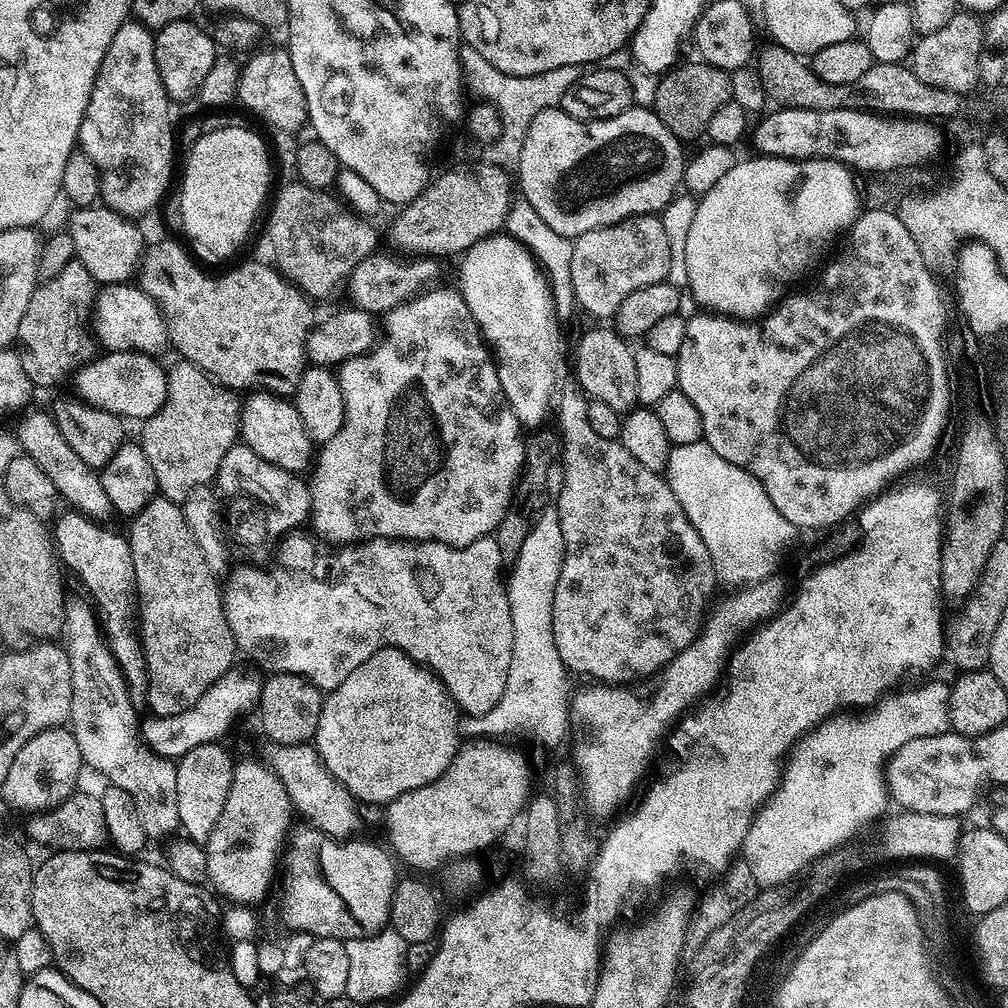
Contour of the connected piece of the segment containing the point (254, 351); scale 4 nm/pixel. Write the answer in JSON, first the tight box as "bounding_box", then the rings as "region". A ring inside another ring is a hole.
{"bounding_box":[138,240,317,397],"region":[[[172,240],[149,243],[138,269],[138,287],[160,308],[168,326],[171,347],[176,347],[183,359],[198,366],[226,388],[248,388],[252,392],[268,392],[272,396],[295,397],[306,367],[308,335],[317,319],[312,309],[313,301],[301,288],[285,279],[271,263],[259,264],[252,260],[249,264],[230,269],[225,276],[215,280],[203,272],[205,269],[181,244]]]}

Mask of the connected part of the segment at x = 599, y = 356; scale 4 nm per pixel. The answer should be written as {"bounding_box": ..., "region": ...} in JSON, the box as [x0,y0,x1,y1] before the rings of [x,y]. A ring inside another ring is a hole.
{"bounding_box":[572,326,638,414],"region":[[[596,326],[580,336],[572,364],[576,367],[576,380],[580,384],[596,384],[595,399],[606,402],[621,414],[637,407],[638,390],[634,375],[634,348],[625,337],[608,326]],[[608,327],[608,328],[604,328]]]}

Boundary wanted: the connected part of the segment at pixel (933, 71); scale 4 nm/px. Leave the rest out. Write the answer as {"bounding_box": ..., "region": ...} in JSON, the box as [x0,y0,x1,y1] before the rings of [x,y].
{"bounding_box":[910,10,984,94],"region":[[[966,10],[957,11],[954,18],[932,34],[920,36],[910,54],[910,66],[922,82],[954,90],[960,94],[973,93],[981,83],[981,56],[984,49],[984,24],[979,15]]]}

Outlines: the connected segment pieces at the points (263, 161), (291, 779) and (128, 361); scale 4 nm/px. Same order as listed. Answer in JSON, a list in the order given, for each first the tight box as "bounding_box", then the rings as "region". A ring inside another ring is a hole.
[{"bounding_box":[178,128,272,265],"region":[[[216,128],[213,132],[212,129],[205,130],[198,142],[194,142],[194,146],[187,149],[186,155],[188,157],[184,160],[184,181],[181,182],[178,193],[183,235],[188,235],[187,243],[190,245],[191,255],[197,261],[208,265],[216,264],[219,260],[228,260],[243,246],[264,199],[265,204],[269,199],[272,164],[268,161],[268,148],[264,145],[263,138],[248,128]]]},{"bounding_box":[270,743,360,838],"region":[[[311,743],[286,745],[277,747],[270,759],[270,766],[280,776],[286,786],[286,794],[292,800],[293,809],[302,812],[311,825],[319,828],[328,836],[348,838],[360,824],[360,816],[356,813],[358,801],[348,793],[344,785],[337,782],[328,772],[328,767],[320,760],[315,747]]]},{"bounding_box":[77,351,168,421],"region":[[[105,351],[77,373],[79,399],[129,421],[146,421],[160,412],[168,397],[168,373],[160,362],[157,357],[147,356],[145,352]]]}]

